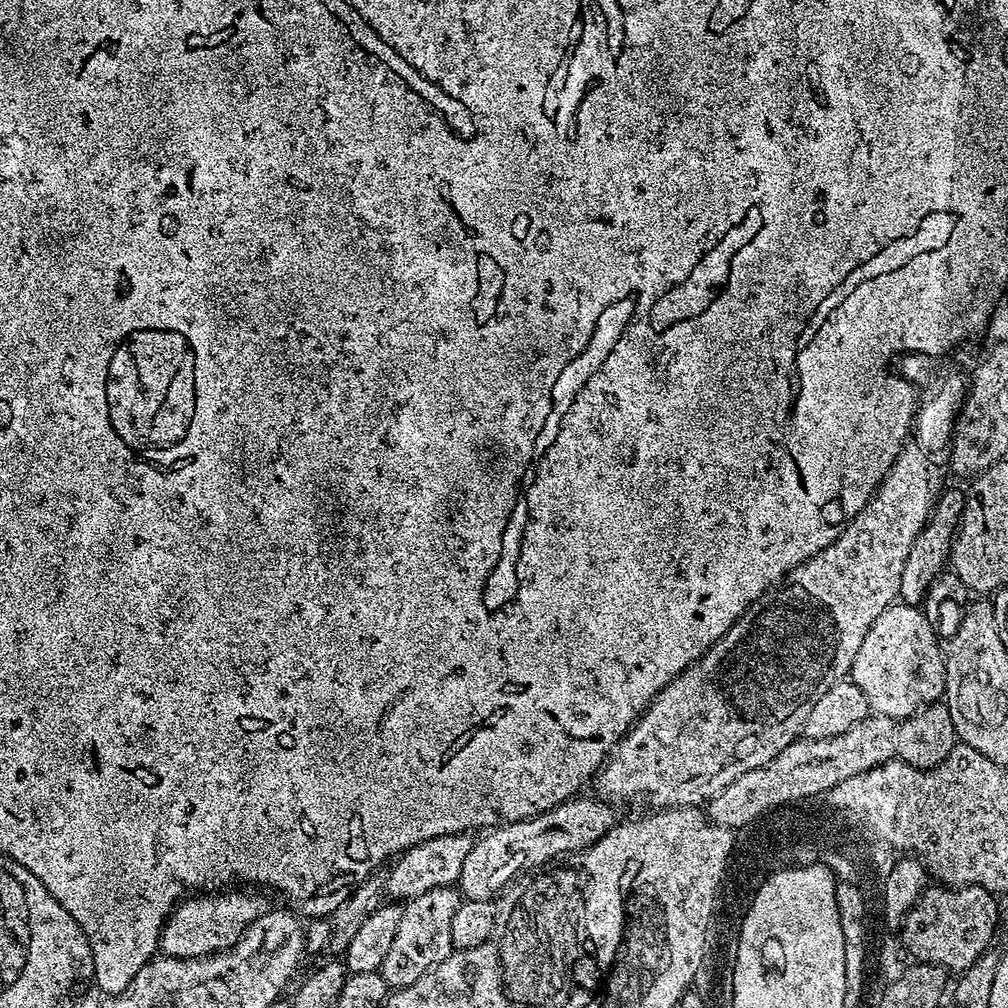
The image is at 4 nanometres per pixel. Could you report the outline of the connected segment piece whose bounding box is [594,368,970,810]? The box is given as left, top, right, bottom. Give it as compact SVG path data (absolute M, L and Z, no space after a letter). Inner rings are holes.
M956 368L936 372L929 378L918 396L910 438L904 441L886 478L882 478L866 506L830 546L789 570L779 584L762 593L704 656L699 656L657 694L596 773L595 795L599 799L617 802L652 796L652 808L656 810L700 806L730 786L734 778L742 778L746 770L766 766L801 735L806 714L810 714L815 700L851 673L862 638L866 638L878 614L897 603L906 554L910 554L914 538L944 491L944 479L950 476L952 433L969 387L966 376Z

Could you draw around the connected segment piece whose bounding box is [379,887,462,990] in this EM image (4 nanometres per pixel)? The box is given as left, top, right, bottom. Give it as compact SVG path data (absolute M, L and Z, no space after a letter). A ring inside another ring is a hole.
M451 887L435 888L404 904L393 943L379 971L389 989L395 990L413 985L422 974L443 962L454 950L450 938L450 923L461 902L459 891Z

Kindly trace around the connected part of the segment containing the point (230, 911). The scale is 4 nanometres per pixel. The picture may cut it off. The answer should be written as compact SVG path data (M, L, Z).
M220 890L215 894L198 894L182 900L164 922L159 951L166 956L190 960L213 956L237 944L245 930L266 911L262 897L247 896L244 892L247 891Z

